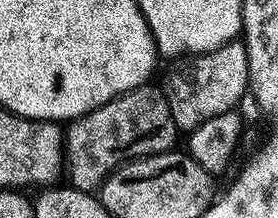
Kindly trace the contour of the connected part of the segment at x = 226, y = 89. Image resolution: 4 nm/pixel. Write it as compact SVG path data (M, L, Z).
M233 41L200 55L176 57L164 75L162 90L170 105L170 117L181 132L191 133L198 125L233 110L249 90L248 54L243 42Z

